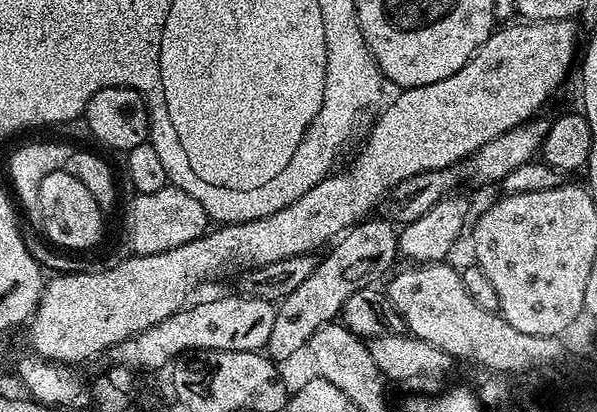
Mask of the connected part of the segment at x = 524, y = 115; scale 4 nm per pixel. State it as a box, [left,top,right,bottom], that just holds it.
[29,19,580,366]

